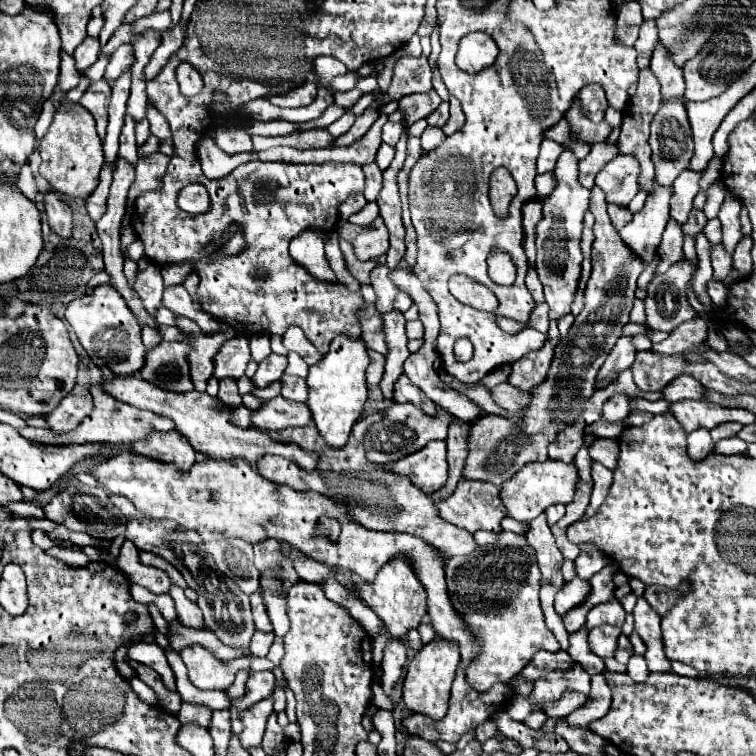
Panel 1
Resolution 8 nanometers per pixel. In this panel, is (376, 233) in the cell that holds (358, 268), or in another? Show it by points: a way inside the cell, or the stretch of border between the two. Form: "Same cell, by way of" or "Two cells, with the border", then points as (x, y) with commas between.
Two cells, with the border (341, 238), (353, 245), (358, 260), (373, 260), (386, 254)

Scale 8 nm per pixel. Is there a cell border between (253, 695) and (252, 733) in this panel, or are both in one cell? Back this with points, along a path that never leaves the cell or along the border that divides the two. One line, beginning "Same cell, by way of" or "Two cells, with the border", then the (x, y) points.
Two cells, with the border (239, 736), (243, 731), (243, 723), (238, 718), (238, 712), (248, 709), (251, 705), (259, 703), (259, 701), (272, 697)

